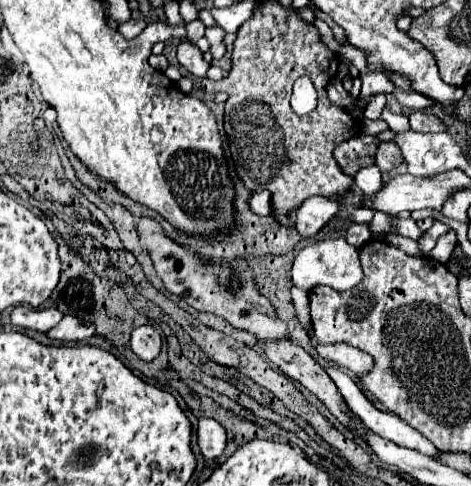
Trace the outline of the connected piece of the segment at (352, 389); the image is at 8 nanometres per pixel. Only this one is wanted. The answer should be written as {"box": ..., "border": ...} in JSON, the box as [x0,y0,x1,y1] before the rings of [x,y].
{"box":[324,366,438,460],"border":[[[328,366],[324,368],[326,374],[334,380],[334,384],[338,386],[338,390],[342,392],[346,404],[350,404],[350,410],[378,436],[410,448],[410,450],[418,450],[420,454],[438,460],[438,450],[434,448],[434,444],[430,444],[420,432],[416,432],[414,428],[410,428],[404,420],[398,420],[398,416],[394,416],[392,412],[382,412],[378,410],[356,386],[356,382],[340,368],[336,366]]]}

